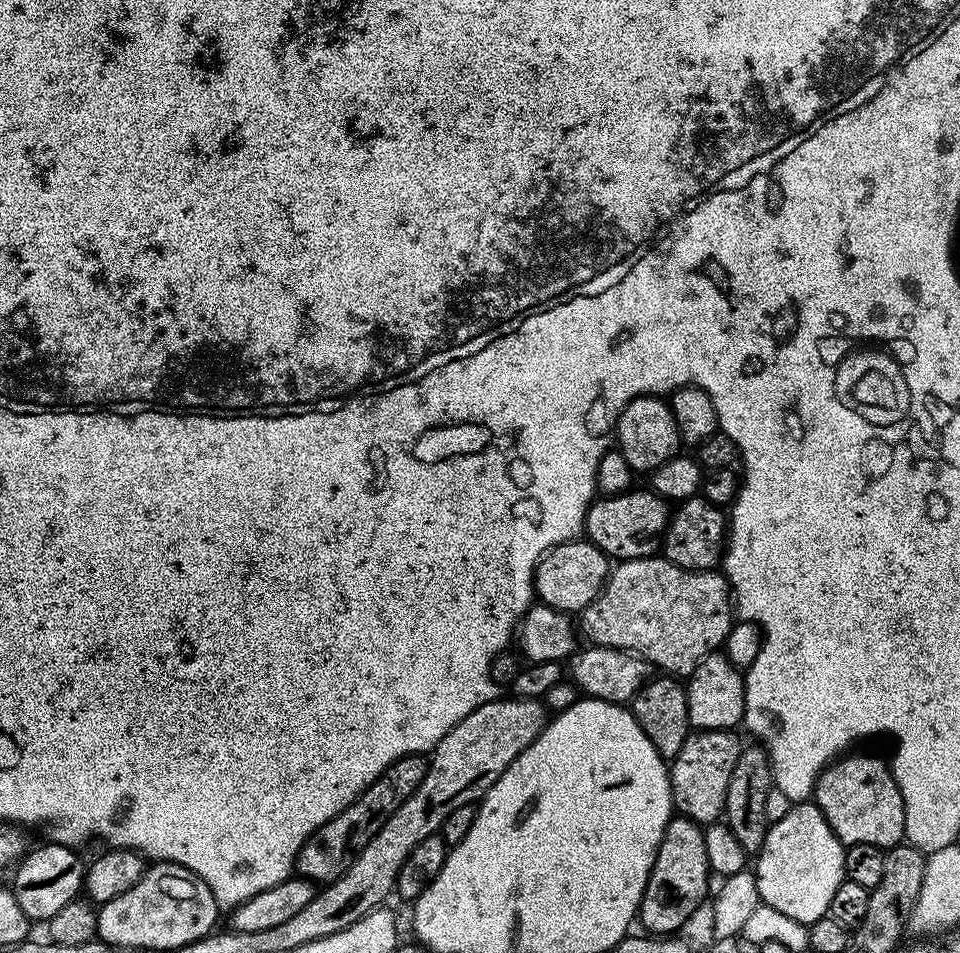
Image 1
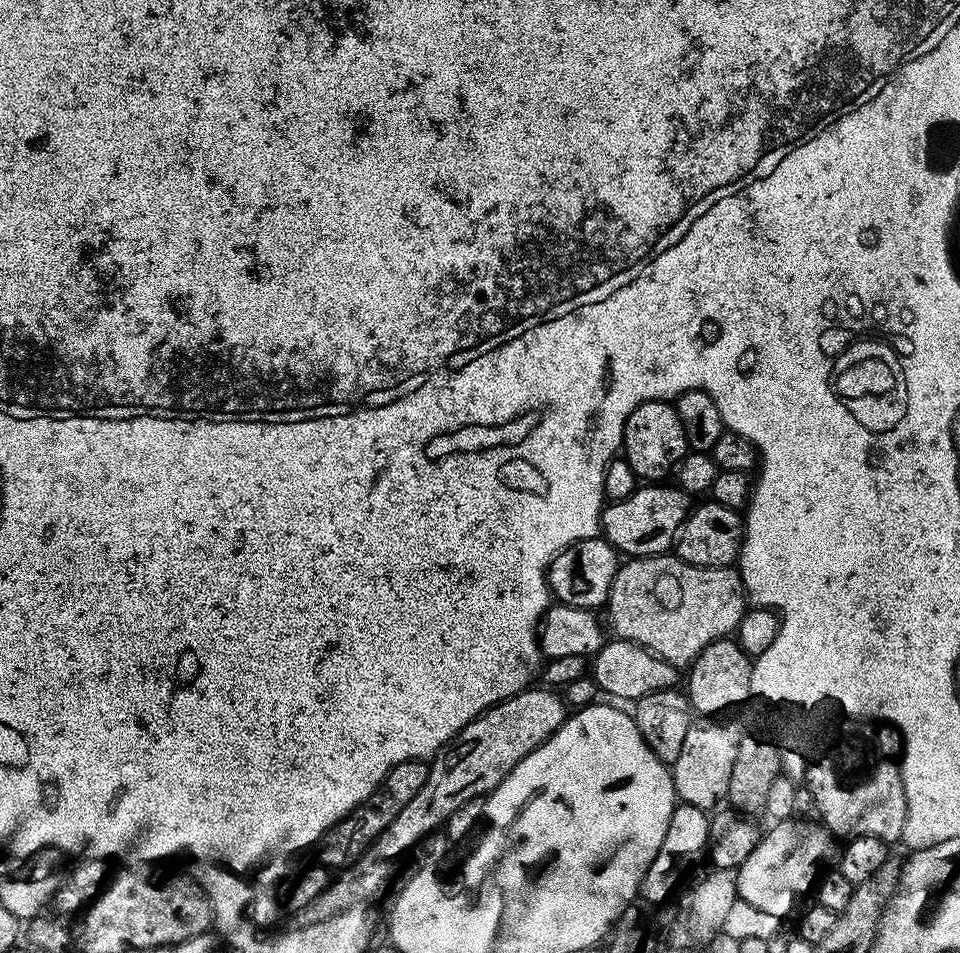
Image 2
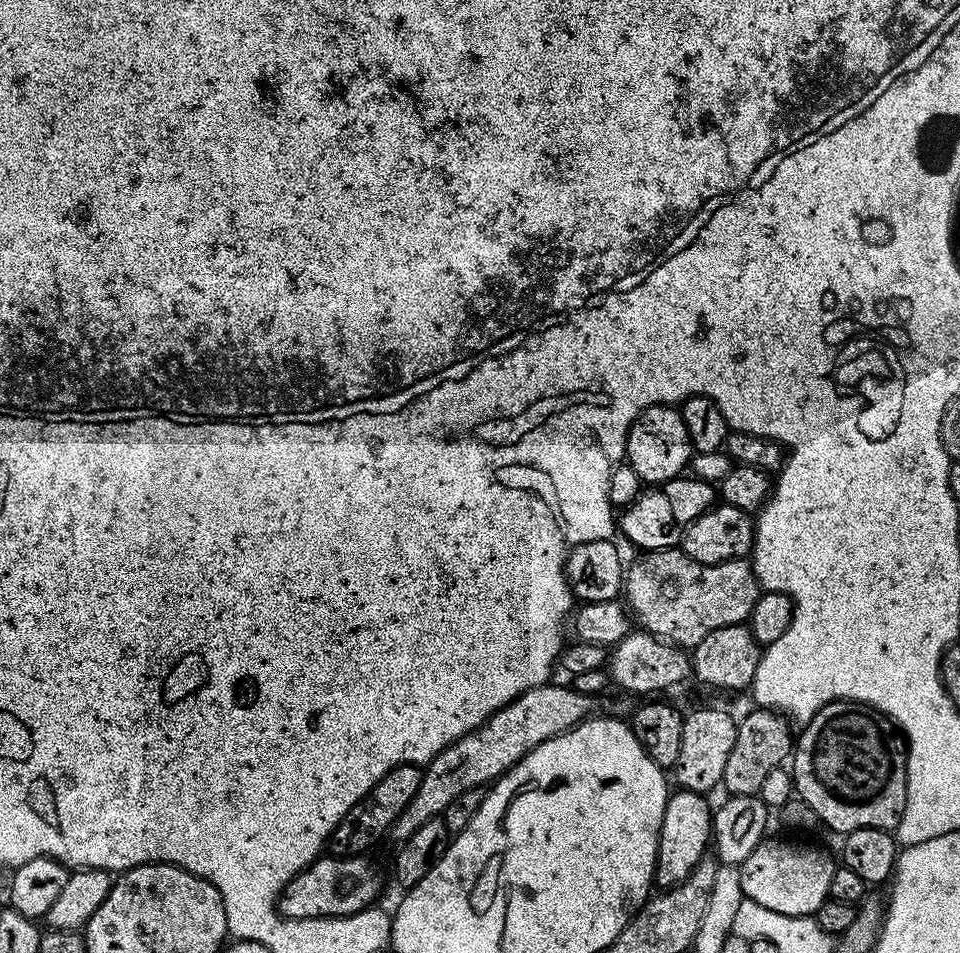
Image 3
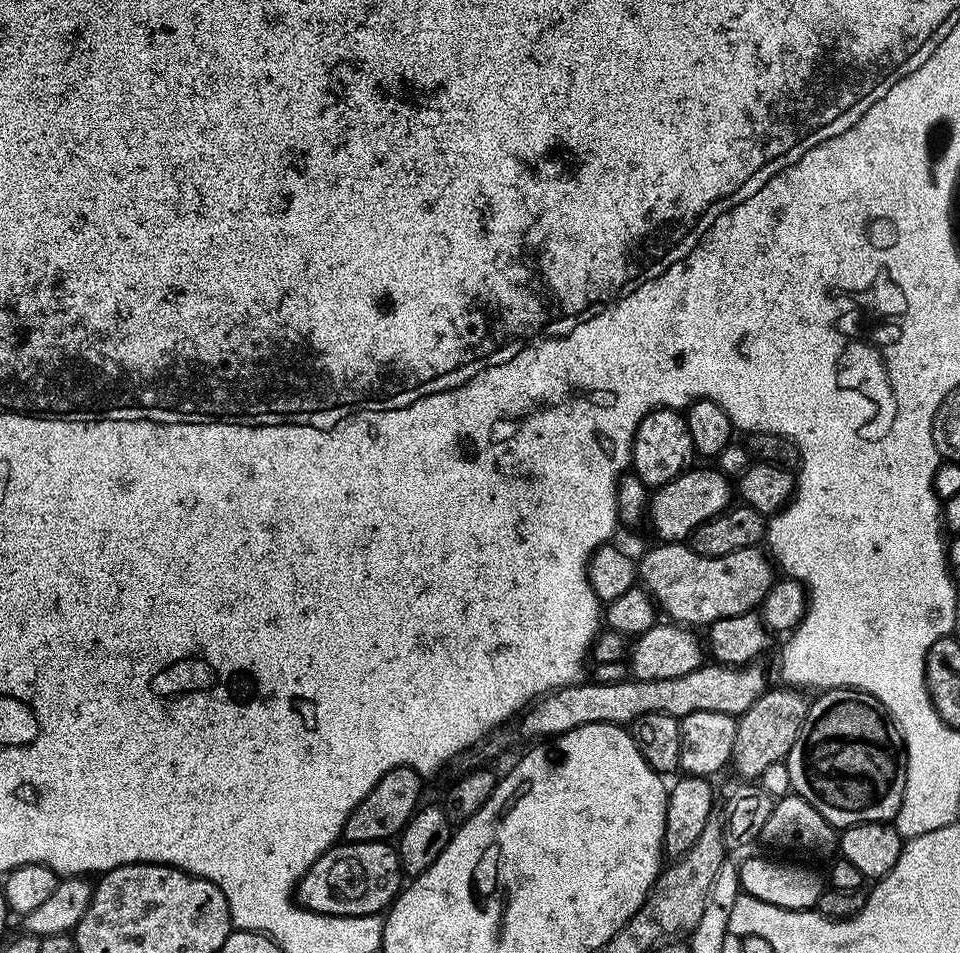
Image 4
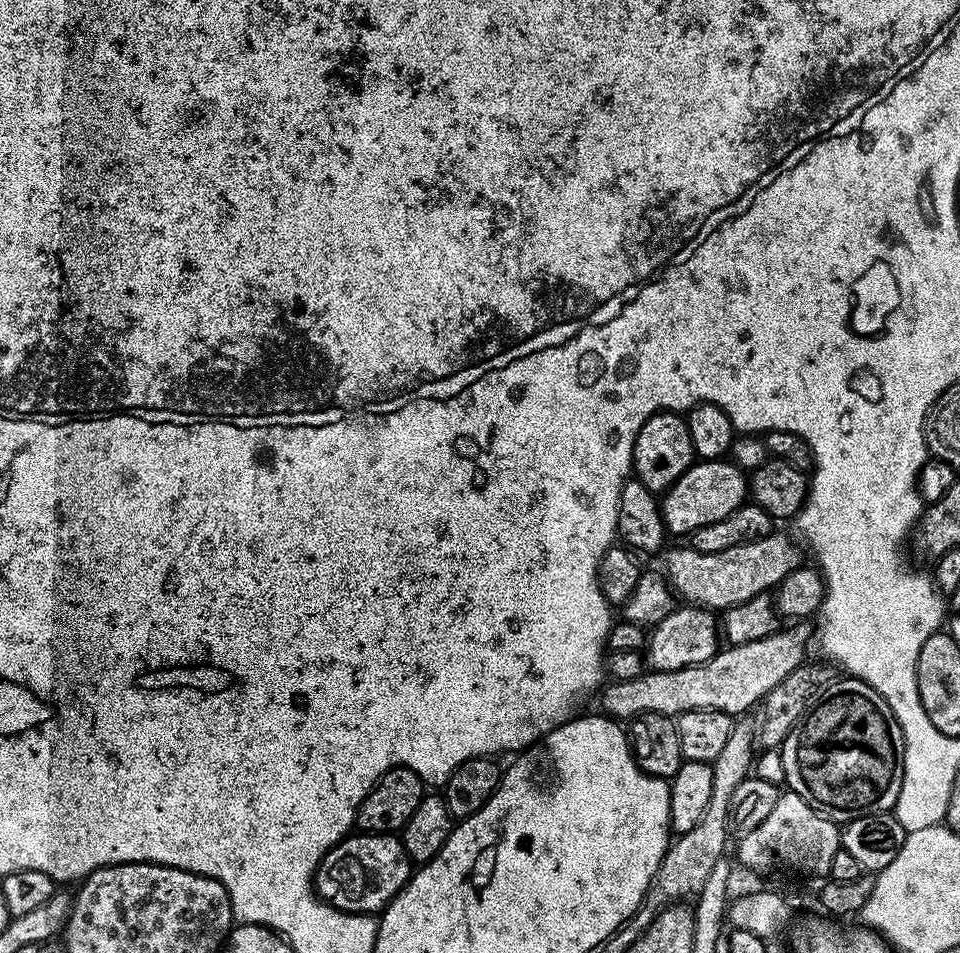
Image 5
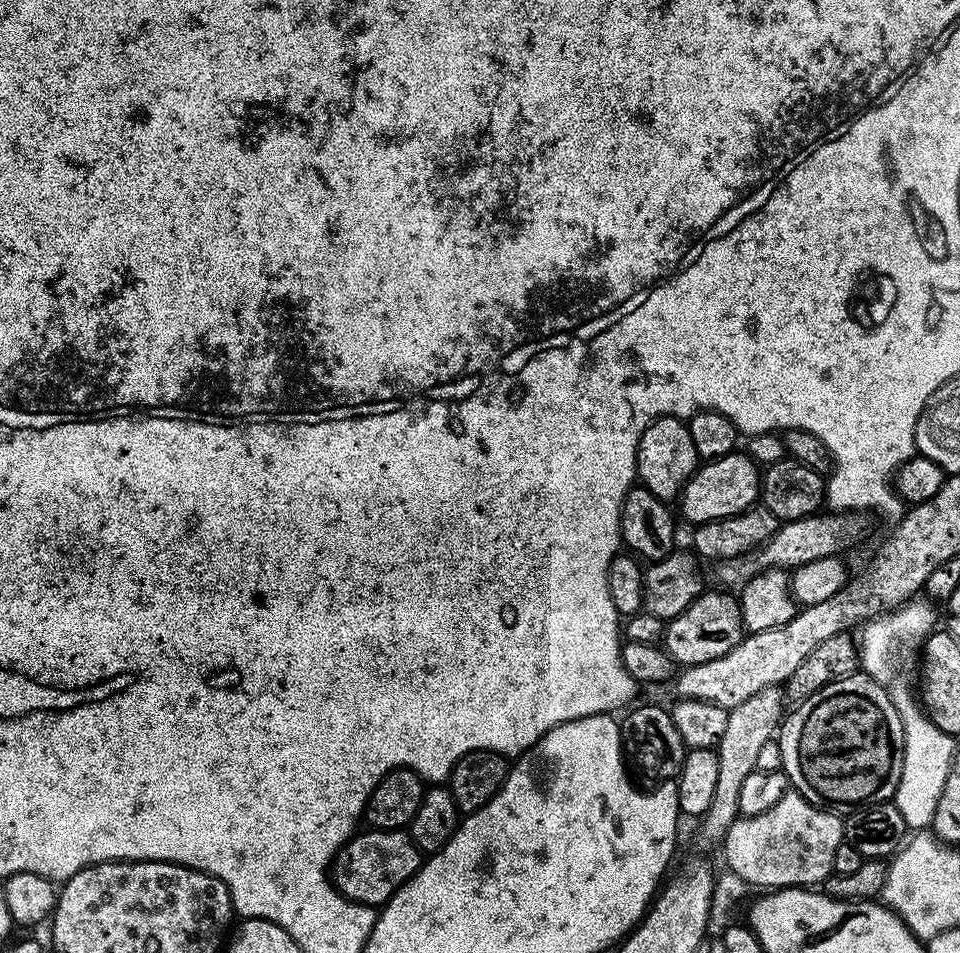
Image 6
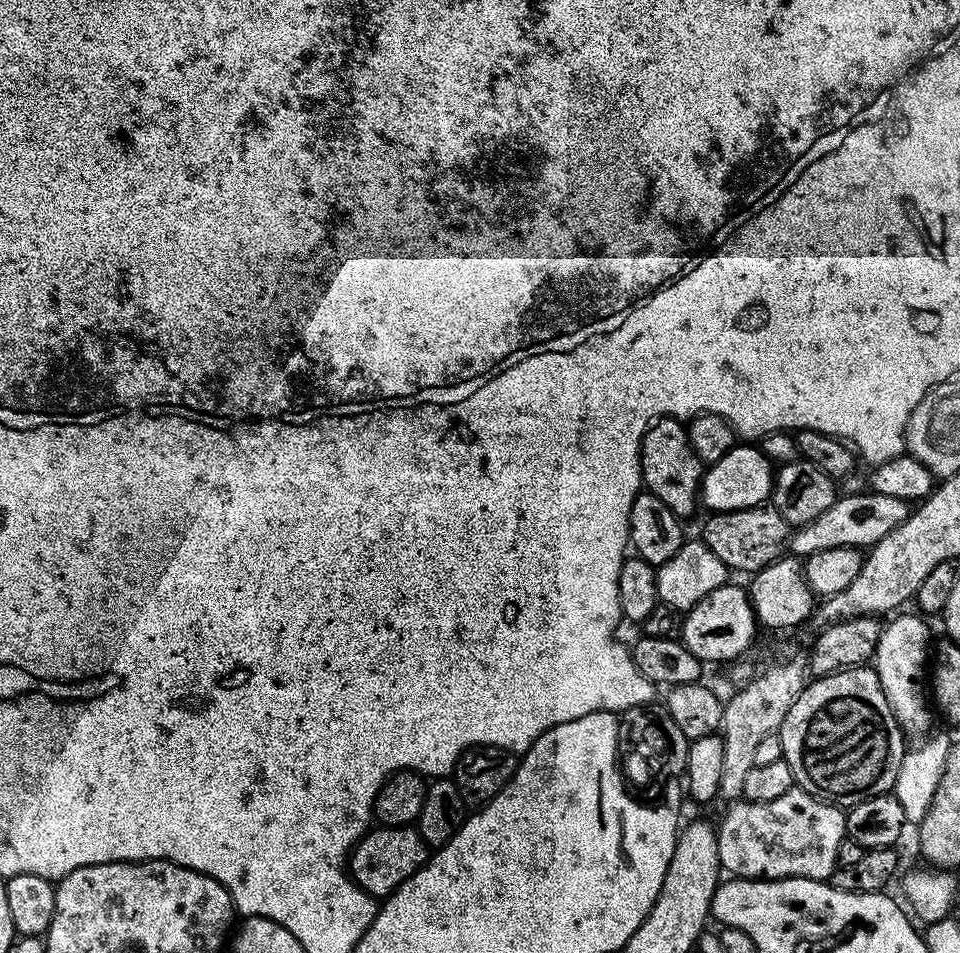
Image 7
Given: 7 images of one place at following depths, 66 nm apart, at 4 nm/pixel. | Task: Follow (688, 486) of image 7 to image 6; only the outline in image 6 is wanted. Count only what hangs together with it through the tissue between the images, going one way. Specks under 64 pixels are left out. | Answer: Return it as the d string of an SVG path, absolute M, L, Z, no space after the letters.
M659 416L642 434L636 455L636 475L639 483L659 500L672 502L684 491L686 482L701 463L698 450L694 450L694 438L690 438L687 423L679 416Z

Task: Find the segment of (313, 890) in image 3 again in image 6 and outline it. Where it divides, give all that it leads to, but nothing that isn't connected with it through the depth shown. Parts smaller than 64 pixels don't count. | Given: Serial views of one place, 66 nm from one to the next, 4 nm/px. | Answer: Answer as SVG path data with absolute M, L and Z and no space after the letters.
M398 828L361 831L336 853L330 879L336 891L359 904L383 906L413 876L422 863L422 853L407 831Z

